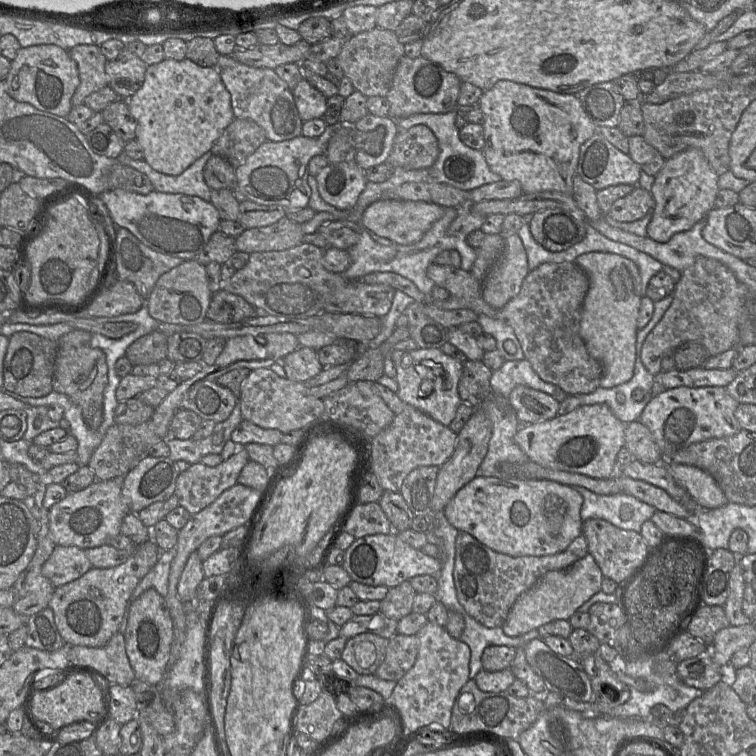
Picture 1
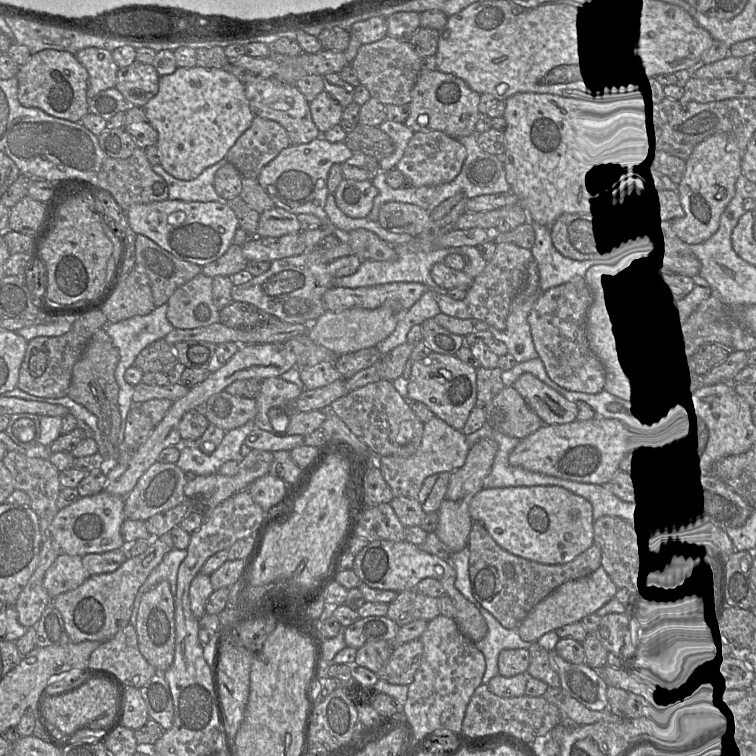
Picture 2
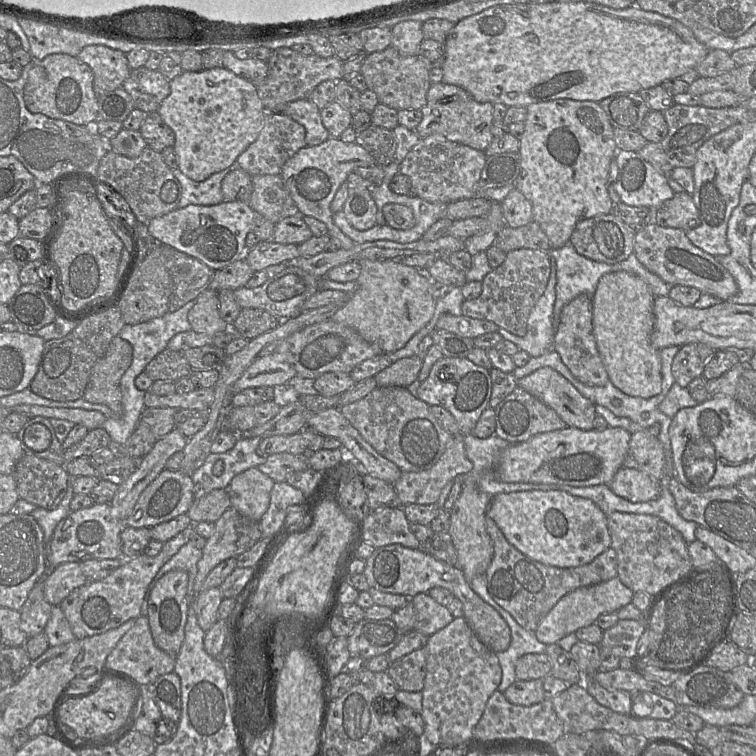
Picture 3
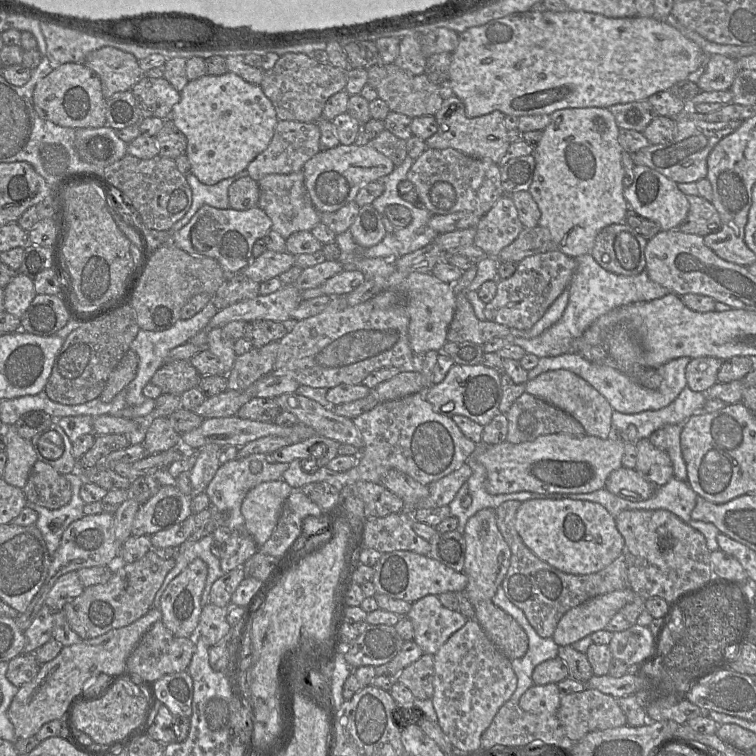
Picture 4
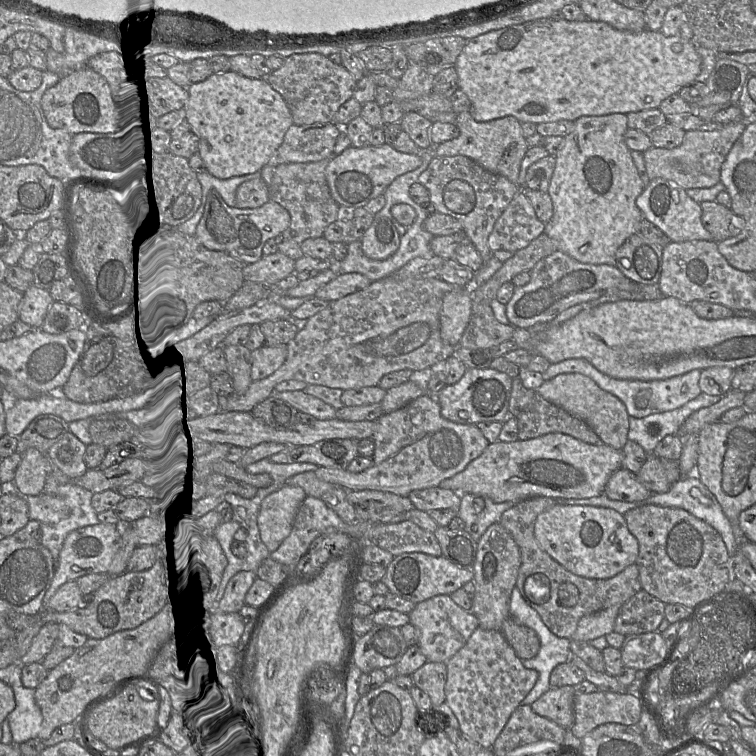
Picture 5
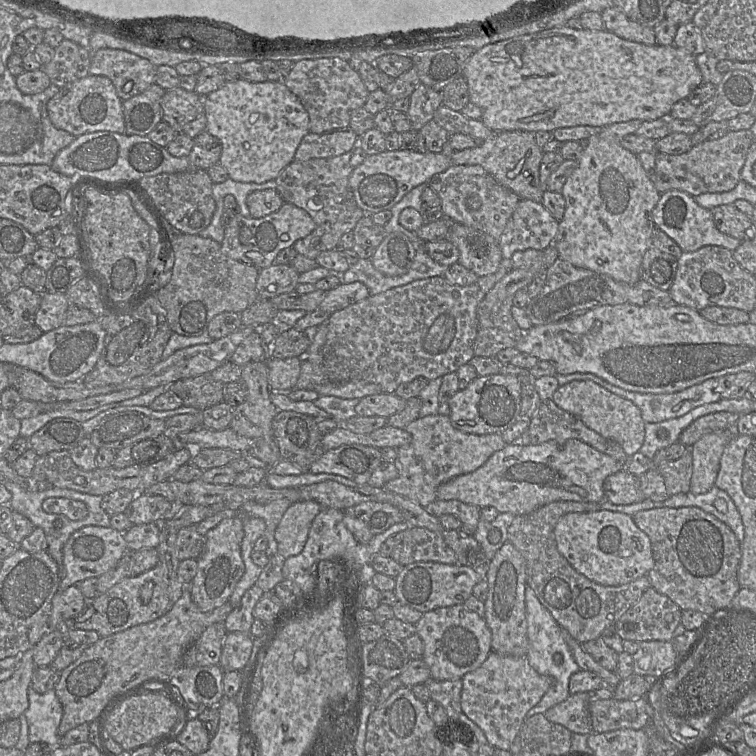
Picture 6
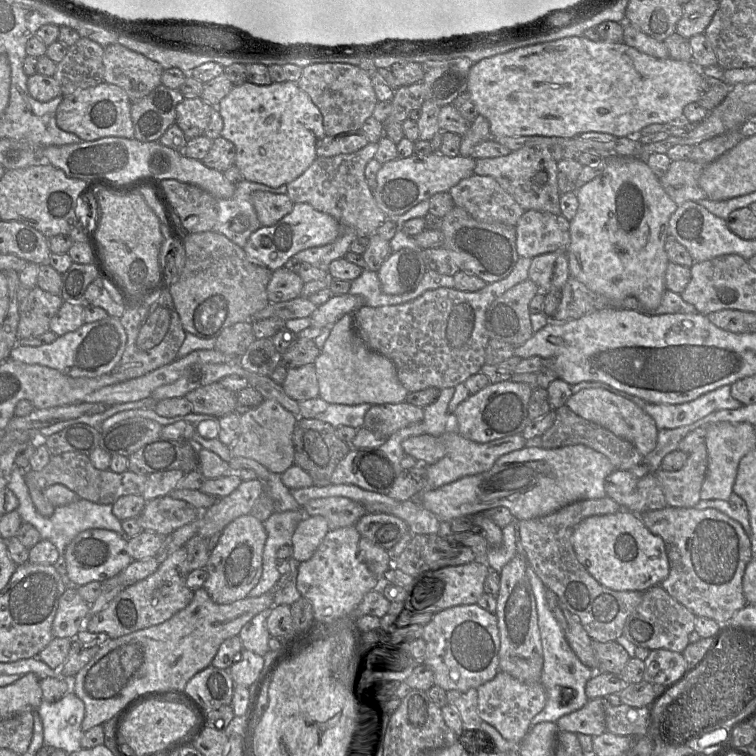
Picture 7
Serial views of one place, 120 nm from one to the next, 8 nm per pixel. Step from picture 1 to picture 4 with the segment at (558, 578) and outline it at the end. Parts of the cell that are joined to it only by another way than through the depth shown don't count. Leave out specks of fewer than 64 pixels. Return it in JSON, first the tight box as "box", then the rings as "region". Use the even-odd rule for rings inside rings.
{"box":[552,587,639,646],"region":[[[630,587],[624,590],[603,594],[570,609],[557,624],[552,636],[553,641],[559,646],[571,646],[574,642],[585,638],[592,633],[606,629],[610,620],[627,604],[639,597]]]}

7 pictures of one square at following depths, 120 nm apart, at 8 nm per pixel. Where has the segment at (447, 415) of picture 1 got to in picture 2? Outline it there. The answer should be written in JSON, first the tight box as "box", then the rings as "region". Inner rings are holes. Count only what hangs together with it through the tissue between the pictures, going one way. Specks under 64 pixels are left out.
{"box":[408,351,477,431],"region":[[[432,351],[427,357],[411,363],[408,378],[408,397],[424,403],[438,418],[462,431],[477,399],[476,367],[456,355]]]}

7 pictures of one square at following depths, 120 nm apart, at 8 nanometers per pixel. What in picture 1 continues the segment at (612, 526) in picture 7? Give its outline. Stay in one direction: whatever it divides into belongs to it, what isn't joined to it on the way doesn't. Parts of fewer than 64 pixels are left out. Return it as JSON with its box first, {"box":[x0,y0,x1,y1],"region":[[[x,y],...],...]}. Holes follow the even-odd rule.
{"box":[444,475,583,557],"region":[[[478,475],[465,486],[463,486],[448,502],[444,509],[444,515],[448,522],[459,532],[466,532],[472,535],[479,542],[496,552],[503,553],[512,557],[546,556],[564,551],[575,538],[582,535],[583,520],[581,519],[580,515],[582,504],[583,497],[574,487],[563,485],[551,480],[499,478],[495,476],[485,477]]]}

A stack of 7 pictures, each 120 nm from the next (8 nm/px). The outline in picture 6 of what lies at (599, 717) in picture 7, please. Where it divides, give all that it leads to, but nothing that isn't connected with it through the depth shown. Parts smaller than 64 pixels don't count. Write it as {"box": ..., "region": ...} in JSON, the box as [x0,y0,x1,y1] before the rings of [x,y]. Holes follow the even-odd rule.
{"box":[544,692,592,735],"region":[[[588,692],[570,694],[563,702],[545,711],[544,716],[551,722],[560,724],[574,733],[589,735],[592,730]]]}

